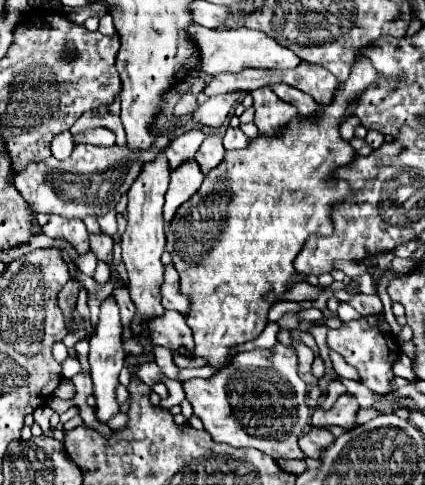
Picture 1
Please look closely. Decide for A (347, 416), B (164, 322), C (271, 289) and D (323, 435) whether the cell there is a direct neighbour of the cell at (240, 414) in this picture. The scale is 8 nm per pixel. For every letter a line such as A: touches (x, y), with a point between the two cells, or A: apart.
A: touches (310, 417)
B: apart
C: touches (226, 366)
D: touches (299, 445)

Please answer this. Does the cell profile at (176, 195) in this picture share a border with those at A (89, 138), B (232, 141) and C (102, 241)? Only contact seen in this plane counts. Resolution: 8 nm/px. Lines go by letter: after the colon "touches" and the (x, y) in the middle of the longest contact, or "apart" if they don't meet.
A: apart
B: apart
C: apart

